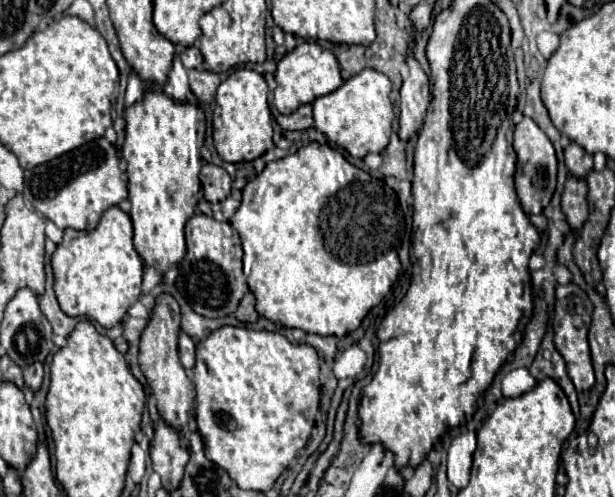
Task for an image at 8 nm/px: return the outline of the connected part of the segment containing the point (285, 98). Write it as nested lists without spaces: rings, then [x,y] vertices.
[[[308,41],[308,43],[298,45],[294,51],[290,51],[278,63],[278,69],[276,69],[276,89],[274,89],[274,105],[276,105],[276,109],[282,115],[290,115],[300,105],[312,103],[314,99],[336,91],[342,83],[344,81],[340,77],[340,65],[338,65],[336,57],[332,55],[332,51],[320,47],[314,41]]]

